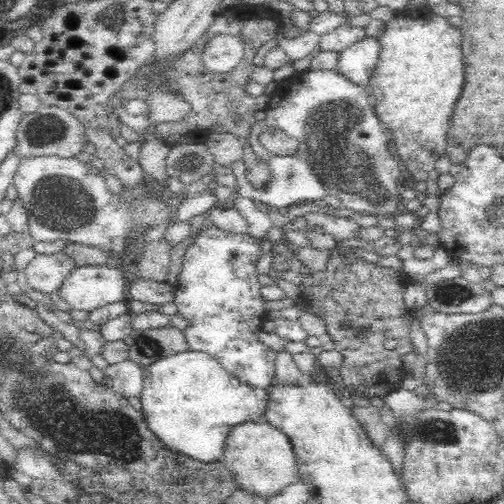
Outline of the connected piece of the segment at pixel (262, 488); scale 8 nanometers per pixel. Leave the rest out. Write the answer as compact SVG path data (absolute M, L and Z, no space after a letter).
M250 421L235 426L228 434L222 458L235 484L244 492L268 501L299 477L296 453L288 435L270 423Z

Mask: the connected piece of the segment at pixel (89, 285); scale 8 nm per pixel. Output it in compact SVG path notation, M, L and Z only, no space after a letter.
M117 267L76 268L61 289L61 298L71 308L92 312L106 304L128 301L128 283Z

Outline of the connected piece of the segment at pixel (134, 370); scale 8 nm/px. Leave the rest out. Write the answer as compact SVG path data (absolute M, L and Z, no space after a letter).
M130 360L108 364L102 374L103 383L126 400L138 398L143 390L144 368Z

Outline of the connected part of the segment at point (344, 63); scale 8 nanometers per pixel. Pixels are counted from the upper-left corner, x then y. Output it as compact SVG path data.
M364 37L339 52L338 70L352 83L369 88L369 78L379 60L383 46L380 39Z

